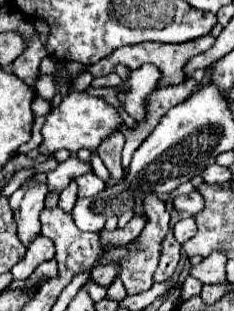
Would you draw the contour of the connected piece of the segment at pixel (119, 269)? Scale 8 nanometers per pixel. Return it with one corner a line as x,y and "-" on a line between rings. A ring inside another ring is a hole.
150,193
144,197
144,211
146,211
146,215
148,215
148,223
146,223
144,231
138,235
140,239
138,239
136,243
130,243
130,255
128,255
128,259
122,261
120,265
109,263
108,265
94,268
90,273
91,280
101,286
110,286
117,275
124,281
124,287
126,287
128,295
136,295
136,293
148,291
148,289
152,287
152,283
154,283
152,275
154,275
154,271
156,271
156,267
158,267
158,259
160,259
160,255
158,255
158,253
160,253
160,243
162,243
164,235
166,235
168,229
170,229
170,227
168,227
170,217
168,217
166,205
164,205
156,195
150,195

